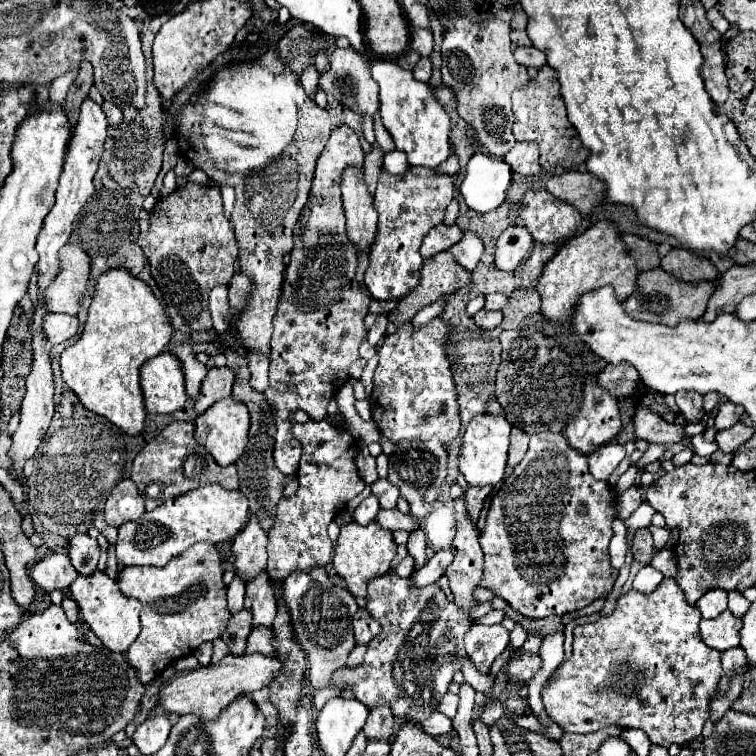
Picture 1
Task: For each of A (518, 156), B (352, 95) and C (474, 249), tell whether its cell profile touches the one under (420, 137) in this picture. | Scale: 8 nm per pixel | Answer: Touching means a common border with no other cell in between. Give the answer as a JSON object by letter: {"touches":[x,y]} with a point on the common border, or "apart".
{"A":"apart","B":{"touches":[374,80]},"C":"apart"}

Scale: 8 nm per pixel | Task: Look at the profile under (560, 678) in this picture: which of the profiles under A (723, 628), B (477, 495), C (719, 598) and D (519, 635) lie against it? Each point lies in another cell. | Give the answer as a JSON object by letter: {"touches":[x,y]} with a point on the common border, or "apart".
{"A":{"touches":[704,641]},"B":"apart","C":{"touches":[698,610]},"D":"apart"}

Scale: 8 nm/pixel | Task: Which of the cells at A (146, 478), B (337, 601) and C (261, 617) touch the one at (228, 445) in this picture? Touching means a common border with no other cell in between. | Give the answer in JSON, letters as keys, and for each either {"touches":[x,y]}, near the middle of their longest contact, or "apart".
{"A":{"touches":[207,450]},"B":"apart","C":"apart"}

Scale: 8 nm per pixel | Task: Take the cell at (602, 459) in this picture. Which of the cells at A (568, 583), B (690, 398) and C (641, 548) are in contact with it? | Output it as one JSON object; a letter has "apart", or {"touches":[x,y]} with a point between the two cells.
{"A":{"touches":[592,474]},"B":"apart","C":"apart"}

